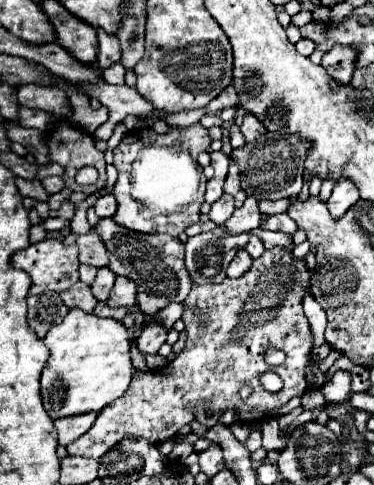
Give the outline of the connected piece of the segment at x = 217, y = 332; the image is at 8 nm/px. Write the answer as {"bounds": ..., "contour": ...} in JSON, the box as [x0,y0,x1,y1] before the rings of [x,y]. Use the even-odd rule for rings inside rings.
{"bounds":[66,247,312,459],"contour":[[[274,247],[254,259],[250,271],[244,273],[244,277],[226,277],[220,283],[222,295],[234,295],[234,291],[252,291],[256,293],[256,301],[260,301],[260,293],[282,293],[280,305],[242,311],[234,319],[236,323],[222,321],[218,311],[216,321],[208,325],[204,333],[194,331],[194,325],[186,325],[184,351],[162,369],[136,371],[124,397],[118,397],[112,401],[112,405],[106,405],[98,413],[92,429],[66,447],[68,455],[98,459],[108,453],[112,445],[124,441],[124,437],[132,437],[132,441],[140,437],[152,441],[152,445],[160,445],[162,441],[178,435],[182,427],[190,425],[196,419],[196,407],[204,407],[204,411],[210,415],[234,409],[238,419],[244,425],[252,427],[262,423],[262,419],[266,419],[276,409],[284,407],[290,399],[302,397],[308,391],[304,369],[312,353],[312,333],[302,311],[302,297],[310,289],[310,279],[300,279],[300,271],[308,271],[304,259],[294,259],[292,251],[286,247]],[[268,347],[276,347],[286,353],[282,367],[268,367],[264,363],[264,351]],[[264,371],[274,371],[280,375],[284,381],[282,391],[270,393],[260,385],[260,375]],[[244,381],[254,389],[248,401],[238,397],[238,387]]]}

